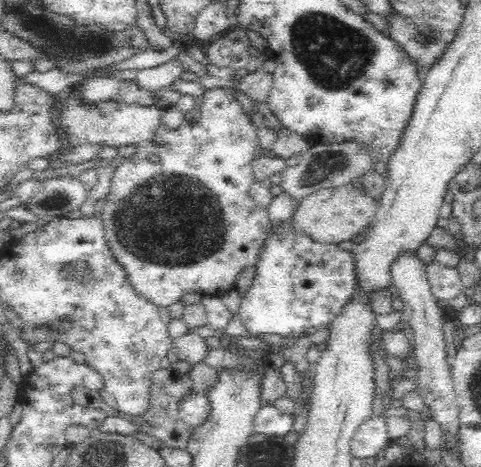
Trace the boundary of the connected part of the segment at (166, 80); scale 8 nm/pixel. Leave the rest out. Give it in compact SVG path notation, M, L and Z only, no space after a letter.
M172 58L170 62L164 62L154 68L137 71L135 80L138 81L140 87L146 90L160 90L160 88L170 88L174 82L182 80L184 72L186 72L184 64Z

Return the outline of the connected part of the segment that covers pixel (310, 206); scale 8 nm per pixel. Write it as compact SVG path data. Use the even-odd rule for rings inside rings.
M352 185L316 190L299 199L290 214L290 229L298 235L306 235L315 243L335 244L349 240L374 222L374 201Z

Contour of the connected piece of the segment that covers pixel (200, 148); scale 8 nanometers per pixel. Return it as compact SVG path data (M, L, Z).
M208 89L199 103L201 105L201 117L199 119L194 118L192 122L186 122L177 131L166 131L164 127L158 127L155 132L156 140L136 145L132 157L122 159L120 166L114 171L111 189L105 198L106 202L104 202L103 210L100 213L108 246L116 260L126 269L134 289L138 290L138 293L146 299L166 308L170 304L180 301L187 293L201 293L219 297L235 289L240 274L246 268L255 268L258 265L266 241L273 233L267 210L260 207L250 194L250 189L255 183L252 173L252 160L256 158L254 152L256 152L259 142L255 125L242 113L242 106L235 99L234 91L230 89Z

